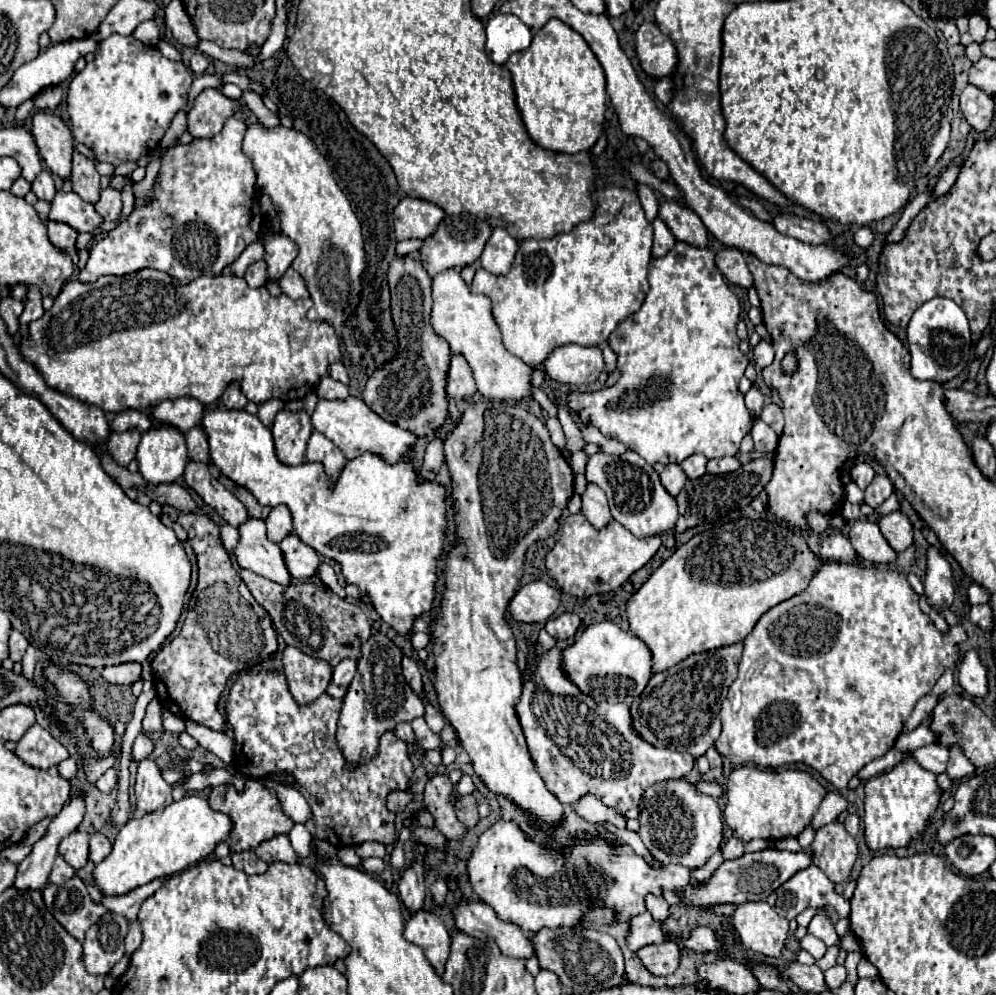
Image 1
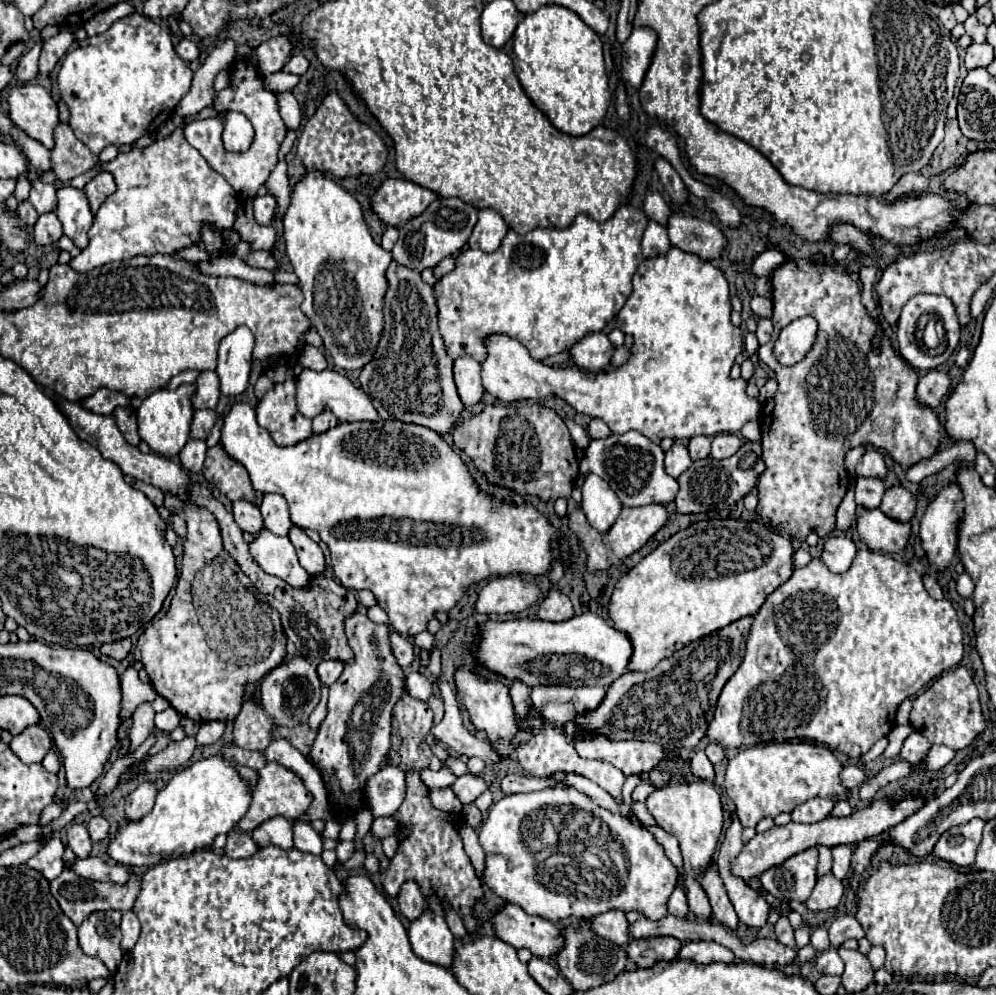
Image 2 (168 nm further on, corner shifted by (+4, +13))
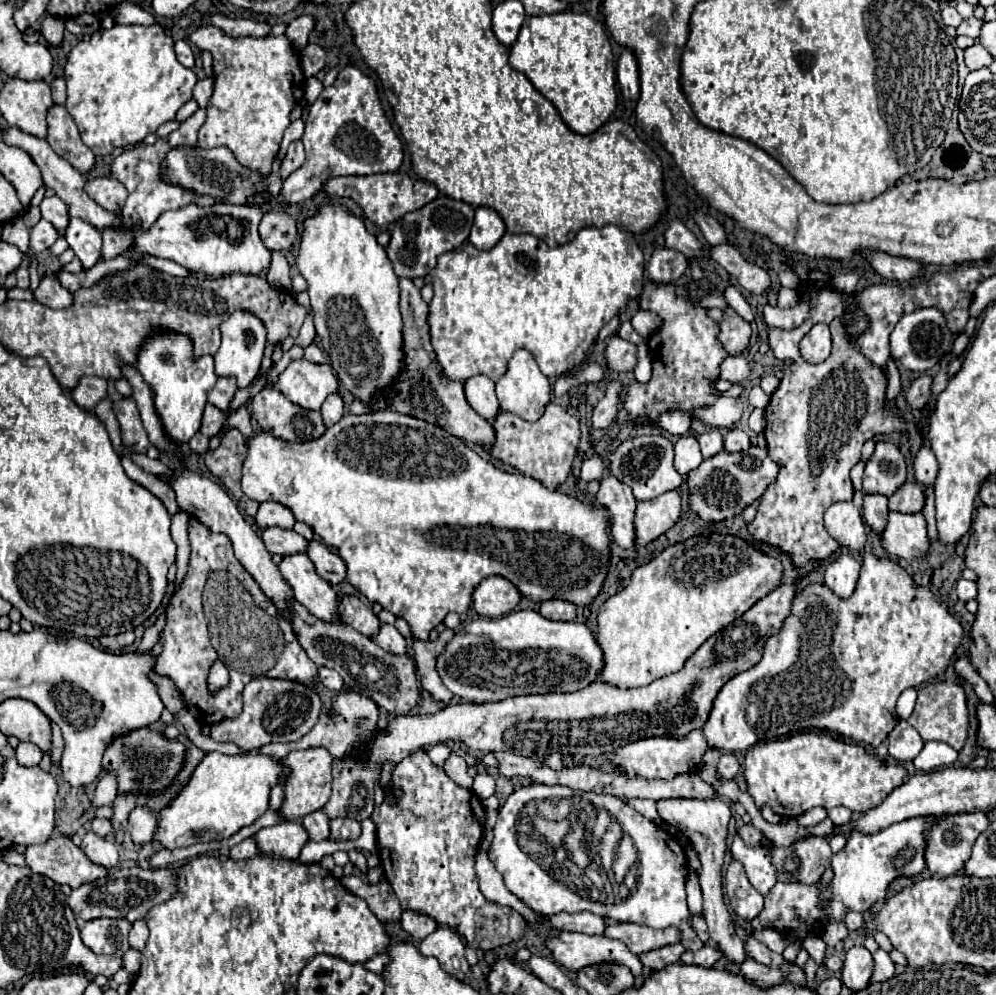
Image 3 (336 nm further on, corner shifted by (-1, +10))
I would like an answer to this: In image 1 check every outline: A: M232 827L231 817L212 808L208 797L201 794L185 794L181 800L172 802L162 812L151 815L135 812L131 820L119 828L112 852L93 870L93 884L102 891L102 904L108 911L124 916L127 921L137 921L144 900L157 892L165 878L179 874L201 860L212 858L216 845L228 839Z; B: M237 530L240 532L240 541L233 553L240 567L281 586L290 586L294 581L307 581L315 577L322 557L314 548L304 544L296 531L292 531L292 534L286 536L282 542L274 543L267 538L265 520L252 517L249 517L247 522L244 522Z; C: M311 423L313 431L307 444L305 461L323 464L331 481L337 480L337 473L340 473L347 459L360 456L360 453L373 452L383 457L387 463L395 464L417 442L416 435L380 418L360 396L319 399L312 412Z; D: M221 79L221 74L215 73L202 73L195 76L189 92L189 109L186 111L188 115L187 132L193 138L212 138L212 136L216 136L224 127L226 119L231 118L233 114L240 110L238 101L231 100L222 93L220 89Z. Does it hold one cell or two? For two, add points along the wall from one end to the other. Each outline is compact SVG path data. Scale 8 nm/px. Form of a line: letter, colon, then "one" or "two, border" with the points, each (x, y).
A: two, border (163, 879), (156, 877), (119, 895), (103, 895)
B: two, border (279, 543), (285, 565), (294, 580)
C: two, border (313, 431), (317, 430), (323, 433), (347, 458)
D: two, border (219, 88), (206, 87), (192, 101), (191, 107)

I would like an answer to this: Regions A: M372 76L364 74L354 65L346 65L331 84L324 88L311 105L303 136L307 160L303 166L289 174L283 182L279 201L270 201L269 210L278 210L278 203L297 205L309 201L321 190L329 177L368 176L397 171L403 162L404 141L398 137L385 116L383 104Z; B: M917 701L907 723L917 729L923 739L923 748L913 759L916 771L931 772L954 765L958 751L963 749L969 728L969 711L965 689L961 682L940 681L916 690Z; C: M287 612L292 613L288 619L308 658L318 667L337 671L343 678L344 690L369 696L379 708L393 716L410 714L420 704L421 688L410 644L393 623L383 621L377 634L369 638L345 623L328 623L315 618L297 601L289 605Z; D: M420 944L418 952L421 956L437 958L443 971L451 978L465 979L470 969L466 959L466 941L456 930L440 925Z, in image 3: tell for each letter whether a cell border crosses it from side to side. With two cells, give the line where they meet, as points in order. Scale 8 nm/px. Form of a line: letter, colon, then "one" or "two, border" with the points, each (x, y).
A: one
B: two, border (924, 741), (943, 741), (957, 751)
C: two, border (370, 639), (391, 653), (409, 654)
D: one

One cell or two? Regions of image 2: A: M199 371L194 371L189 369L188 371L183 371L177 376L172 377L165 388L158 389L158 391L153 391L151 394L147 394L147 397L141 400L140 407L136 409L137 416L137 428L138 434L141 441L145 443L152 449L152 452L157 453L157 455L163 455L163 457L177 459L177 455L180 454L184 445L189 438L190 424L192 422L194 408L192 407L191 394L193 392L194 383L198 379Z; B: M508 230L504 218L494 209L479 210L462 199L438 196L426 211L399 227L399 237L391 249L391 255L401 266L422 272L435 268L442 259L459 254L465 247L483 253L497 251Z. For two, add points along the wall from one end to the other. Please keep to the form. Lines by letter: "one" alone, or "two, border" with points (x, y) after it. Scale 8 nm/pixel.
A: two, border (190, 384), (183, 383), (173, 390), (165, 389)
B: two, border (478, 209), (475, 225), (467, 238), (467, 246)

